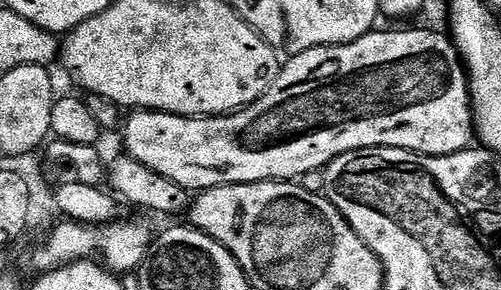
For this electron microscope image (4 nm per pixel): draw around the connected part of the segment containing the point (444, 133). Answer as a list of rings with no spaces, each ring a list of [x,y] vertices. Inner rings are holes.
[[[373,29],[345,46],[315,46],[304,50],[301,54],[292,54],[289,62],[280,67],[280,73],[270,84],[270,88],[258,100],[254,100],[243,110],[223,116],[205,116],[202,118],[184,118],[181,114],[157,114],[150,110],[137,110],[127,115],[123,123],[124,146],[127,157],[138,160],[138,164],[146,164],[154,172],[166,176],[166,180],[174,180],[189,192],[209,190],[215,186],[241,186],[247,182],[282,182],[298,180],[303,174],[315,170],[323,171],[333,158],[350,153],[351,150],[369,150],[375,146],[409,150],[415,154],[429,154],[432,158],[456,154],[459,150],[469,149],[474,138],[472,124],[472,97],[468,95],[468,79],[466,71],[456,53],[455,47],[447,37],[435,34],[432,30],[380,30]]]

